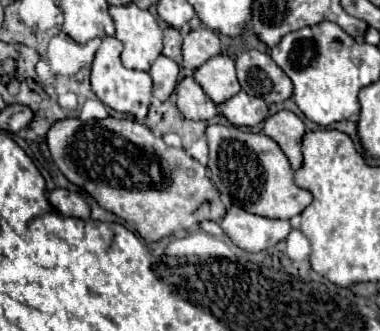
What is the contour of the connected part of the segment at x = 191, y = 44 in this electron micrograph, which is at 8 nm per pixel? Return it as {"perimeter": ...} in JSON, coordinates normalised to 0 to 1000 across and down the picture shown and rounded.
{"perimeter":[[[550,85],[503,91],[482,121],[482,199],[518,211],[529,193],[571,169],[576,157],[582,139],[566,97],[555,97]]]}

